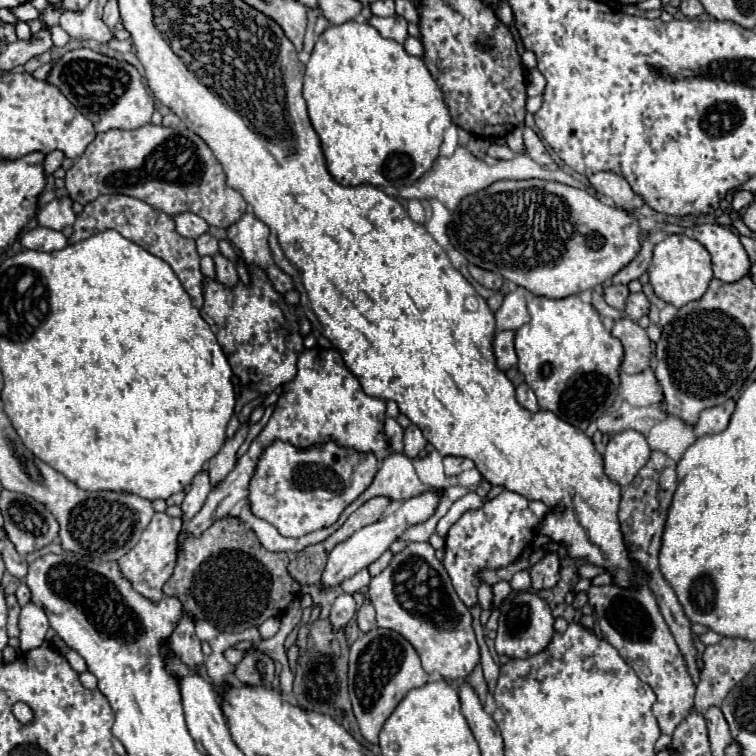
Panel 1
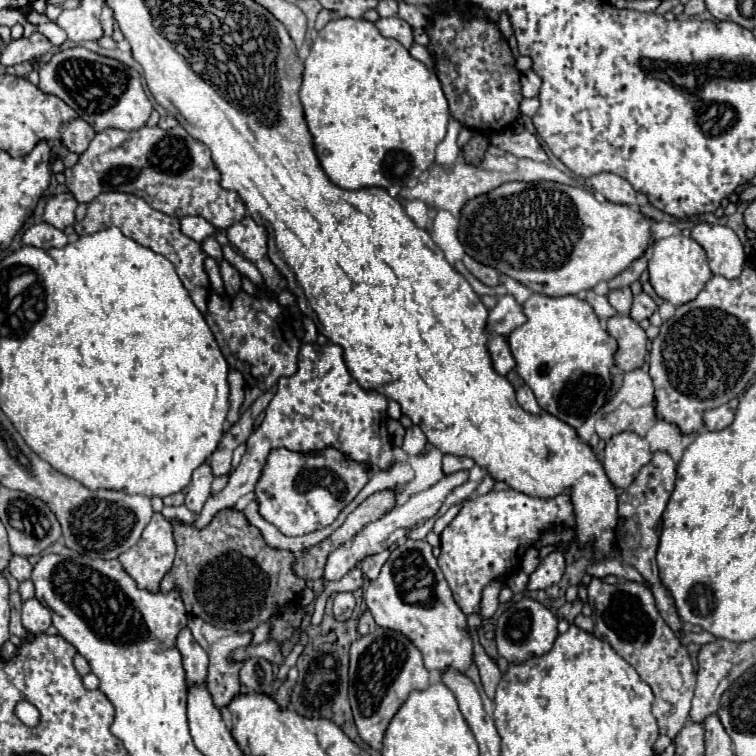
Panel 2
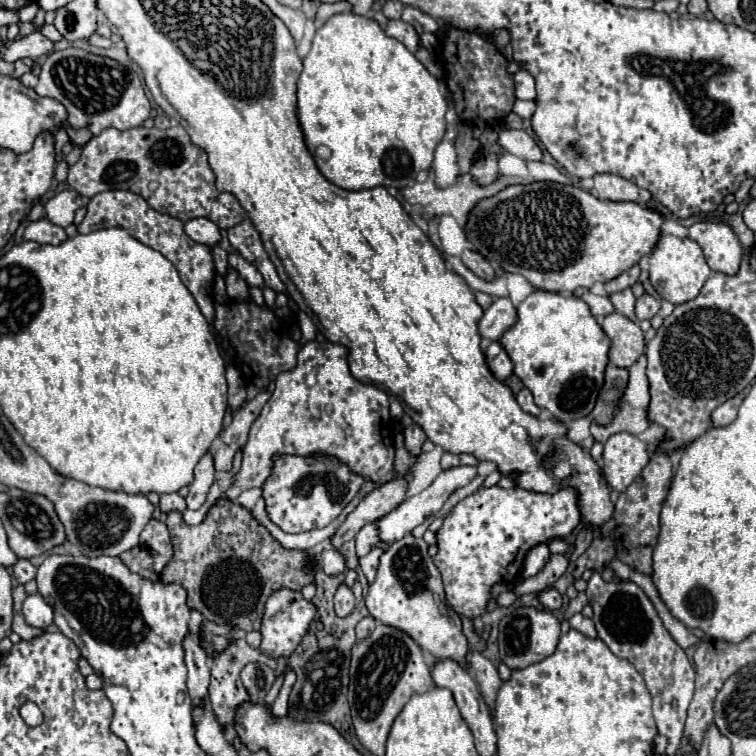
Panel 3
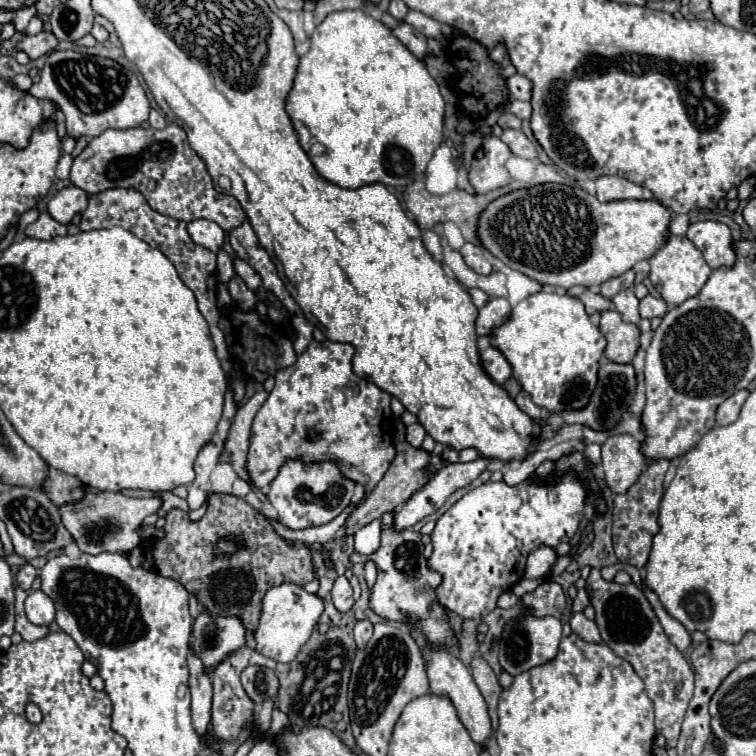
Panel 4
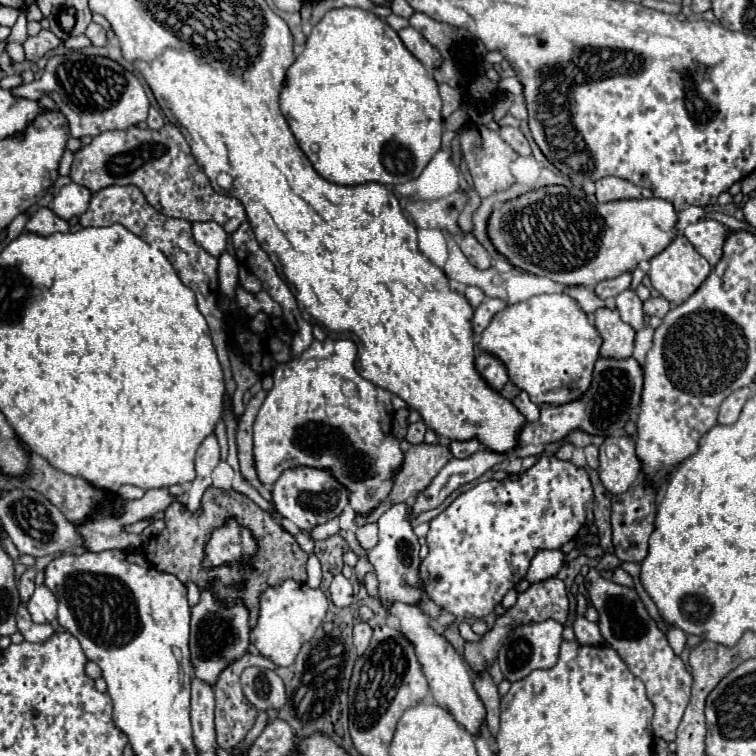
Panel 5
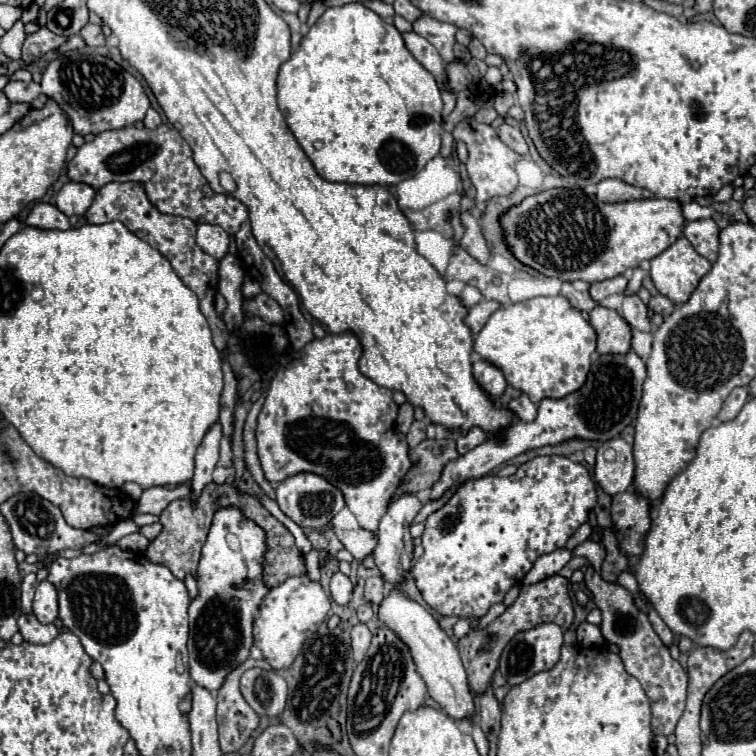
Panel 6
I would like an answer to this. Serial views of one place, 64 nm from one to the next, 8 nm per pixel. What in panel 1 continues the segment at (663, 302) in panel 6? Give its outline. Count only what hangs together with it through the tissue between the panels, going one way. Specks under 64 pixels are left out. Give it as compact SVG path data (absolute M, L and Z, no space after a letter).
M640 292L640 294L630 294L626 298L626 316L630 320L640 320L644 314L648 314L648 308L650 308L650 302L646 300L646 296Z

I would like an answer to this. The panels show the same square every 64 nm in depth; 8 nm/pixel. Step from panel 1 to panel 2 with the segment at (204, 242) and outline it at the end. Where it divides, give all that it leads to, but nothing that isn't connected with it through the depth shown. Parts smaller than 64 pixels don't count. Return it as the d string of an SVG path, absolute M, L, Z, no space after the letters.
M212 236L204 238L204 240L200 242L200 248L202 248L202 252L206 252L208 256L212 256L216 262L222 260L222 248L220 248L220 244L216 242L216 238L212 238Z

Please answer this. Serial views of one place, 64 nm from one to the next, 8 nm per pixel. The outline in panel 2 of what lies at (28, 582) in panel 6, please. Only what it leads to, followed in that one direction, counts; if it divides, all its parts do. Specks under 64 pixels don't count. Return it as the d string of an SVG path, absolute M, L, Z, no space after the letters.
M12 554L10 564L8 564L8 570L10 570L10 574L12 574L18 582L24 582L24 580L28 580L28 578L30 578L32 566L30 566L30 562L28 562L26 558Z

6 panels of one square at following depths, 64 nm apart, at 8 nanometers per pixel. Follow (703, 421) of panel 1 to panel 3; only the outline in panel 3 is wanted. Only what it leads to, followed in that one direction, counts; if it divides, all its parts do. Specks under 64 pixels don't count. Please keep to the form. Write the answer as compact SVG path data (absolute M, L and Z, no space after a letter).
M734 396L730 398L728 402L724 402L722 406L718 406L714 412L712 412L712 426L718 428L718 426L728 426L736 414L738 414L738 408L740 408L740 402L742 402L742 396Z

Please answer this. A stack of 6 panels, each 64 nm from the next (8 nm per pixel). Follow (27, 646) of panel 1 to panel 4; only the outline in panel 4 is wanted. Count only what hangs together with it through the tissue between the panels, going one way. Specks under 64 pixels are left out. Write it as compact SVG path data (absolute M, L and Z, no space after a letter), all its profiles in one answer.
M42 590L30 592L24 606L26 606L26 616L32 624L48 626L50 622L54 622L54 604Z

